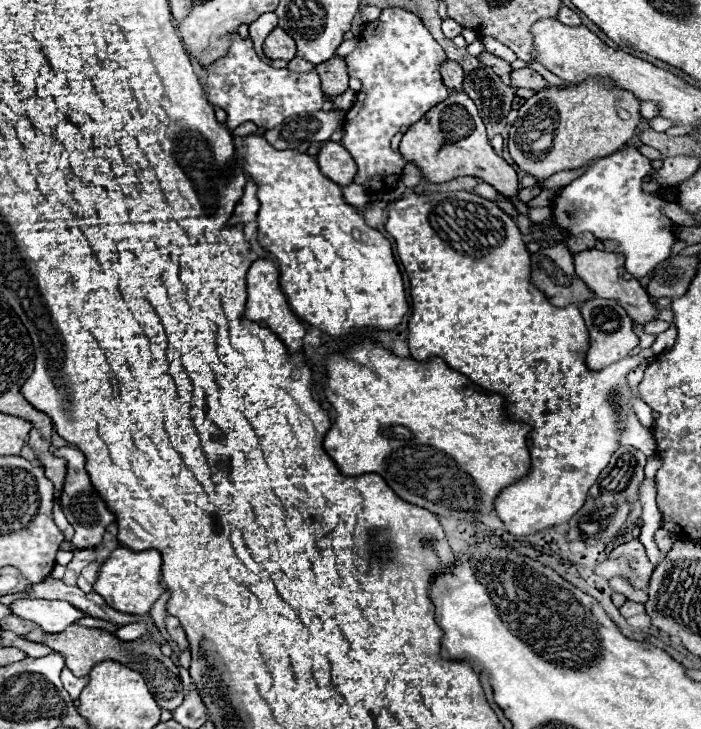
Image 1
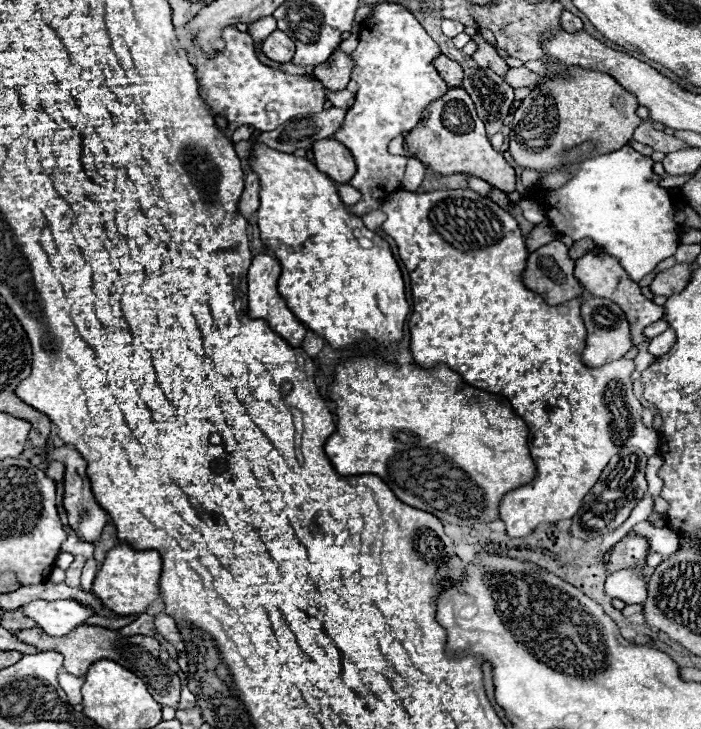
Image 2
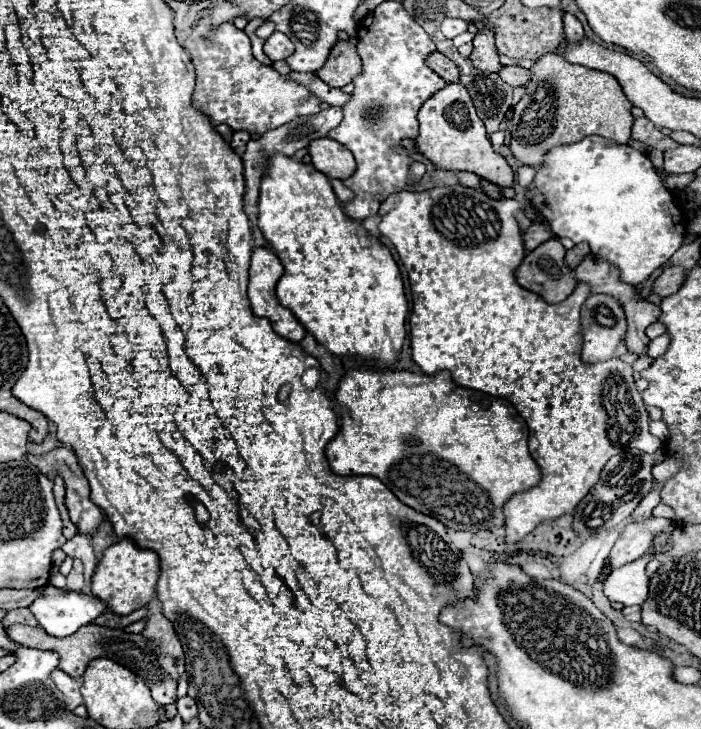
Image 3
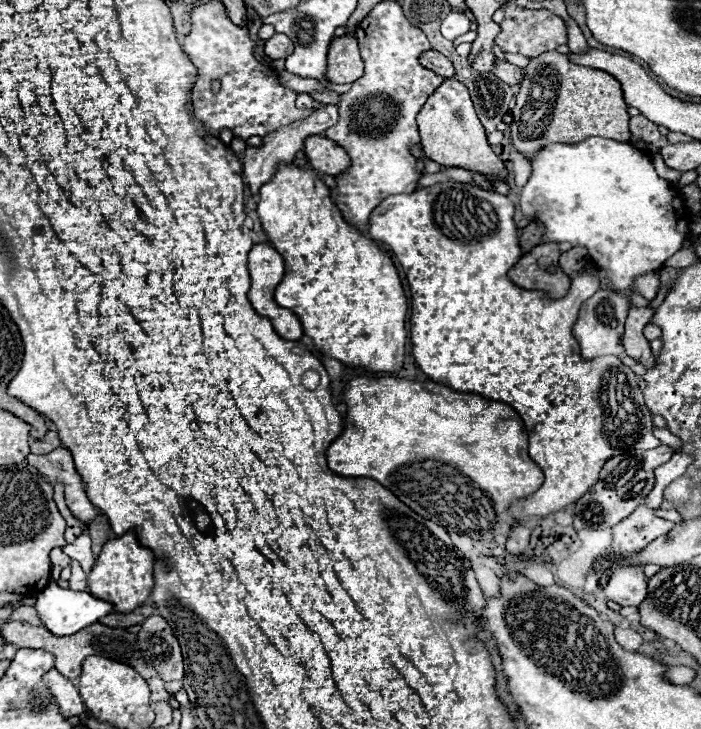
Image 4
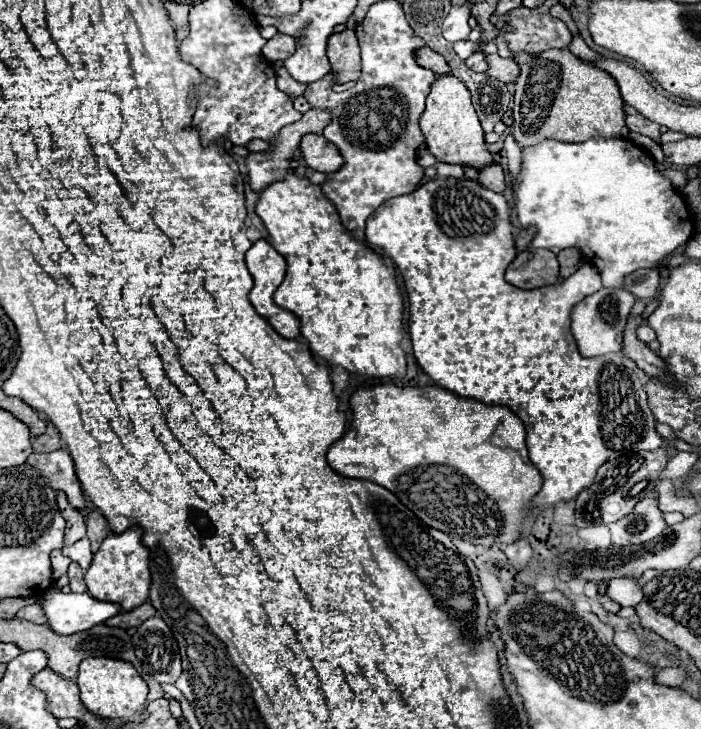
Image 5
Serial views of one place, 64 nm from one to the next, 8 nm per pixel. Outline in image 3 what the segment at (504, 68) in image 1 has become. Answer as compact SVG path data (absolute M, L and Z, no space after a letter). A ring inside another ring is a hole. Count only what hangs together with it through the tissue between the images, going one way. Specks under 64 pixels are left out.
M494 30L490 32L478 32L474 36L474 52L470 54L470 60L480 70L498 72L502 68L496 46L494 46Z

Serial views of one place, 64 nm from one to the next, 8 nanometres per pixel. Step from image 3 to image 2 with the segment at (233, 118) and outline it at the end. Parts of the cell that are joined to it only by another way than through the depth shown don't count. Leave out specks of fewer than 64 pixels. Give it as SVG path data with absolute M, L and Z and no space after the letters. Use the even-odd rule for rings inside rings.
M224 28L222 38L226 42L226 48L212 58L206 58L198 46L192 46L188 50L196 58L202 100L216 114L222 114L228 120L230 130L236 130L240 126L254 126L260 132L270 132L298 114L316 114L324 110L324 86L316 76L292 76L264 66L254 54L254 40L246 32Z

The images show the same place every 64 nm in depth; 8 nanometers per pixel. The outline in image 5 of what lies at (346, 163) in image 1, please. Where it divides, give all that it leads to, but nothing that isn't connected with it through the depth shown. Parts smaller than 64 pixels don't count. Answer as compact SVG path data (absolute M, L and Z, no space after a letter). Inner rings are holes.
M306 134L300 142L300 150L304 154L306 164L316 172L336 172L340 164L344 164L344 158L340 158L340 152L332 142L318 134Z

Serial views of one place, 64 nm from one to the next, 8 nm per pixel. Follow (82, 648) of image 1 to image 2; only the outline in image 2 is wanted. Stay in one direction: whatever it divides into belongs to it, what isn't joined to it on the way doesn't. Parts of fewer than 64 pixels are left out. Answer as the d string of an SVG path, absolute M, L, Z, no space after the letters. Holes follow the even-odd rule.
M78 626L76 630L72 630L66 636L54 638L44 634L44 630L40 628L30 628L30 630L20 630L16 632L16 636L26 642L32 644L40 650L56 650L64 656L64 668L74 674L74 676L84 676L86 670L90 668L90 664L98 662L98 660L114 660L120 666L128 668L130 672L134 672L136 676L140 676L146 684L150 694L154 696L154 700L162 706L170 706L170 708L178 708L180 702L180 678L174 670L168 668L166 662L162 662L160 656L160 644L154 638L148 636L132 636L132 638L122 638L118 630L106 630L100 626Z

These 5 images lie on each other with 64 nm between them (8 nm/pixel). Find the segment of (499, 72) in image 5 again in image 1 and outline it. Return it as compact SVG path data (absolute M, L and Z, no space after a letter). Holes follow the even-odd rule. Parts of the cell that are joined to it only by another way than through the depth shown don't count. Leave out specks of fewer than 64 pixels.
M530 68L514 70L510 78L512 78L512 84L514 84L516 88L532 88L532 90L536 90L536 92L550 88L550 84L548 84L538 72L534 72L534 70L530 70Z

